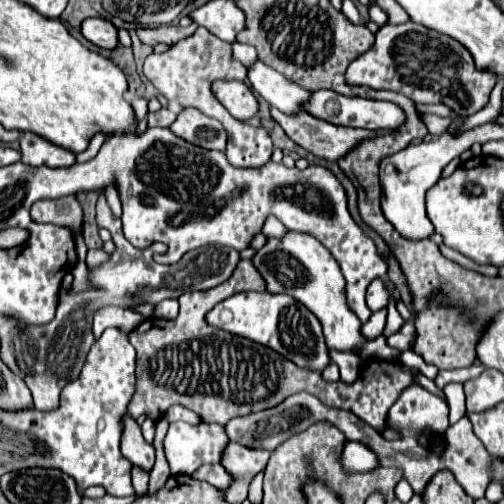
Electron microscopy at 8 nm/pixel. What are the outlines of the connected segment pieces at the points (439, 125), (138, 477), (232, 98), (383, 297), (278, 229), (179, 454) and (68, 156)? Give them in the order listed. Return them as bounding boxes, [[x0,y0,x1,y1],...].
[[423,115,451,137],[131,465,149,495],[213,81,259,121],[367,279,389,311],[263,217,289,237],[165,423,229,475],[21,133,75,167]]

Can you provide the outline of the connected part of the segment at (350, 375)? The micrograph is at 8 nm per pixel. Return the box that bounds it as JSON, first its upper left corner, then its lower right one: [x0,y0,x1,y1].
[329,351,361,383]

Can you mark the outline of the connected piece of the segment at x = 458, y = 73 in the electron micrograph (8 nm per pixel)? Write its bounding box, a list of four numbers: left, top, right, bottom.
[345,21,497,117]

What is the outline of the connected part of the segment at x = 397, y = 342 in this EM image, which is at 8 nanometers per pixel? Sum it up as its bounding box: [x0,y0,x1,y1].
[387,323,415,351]

